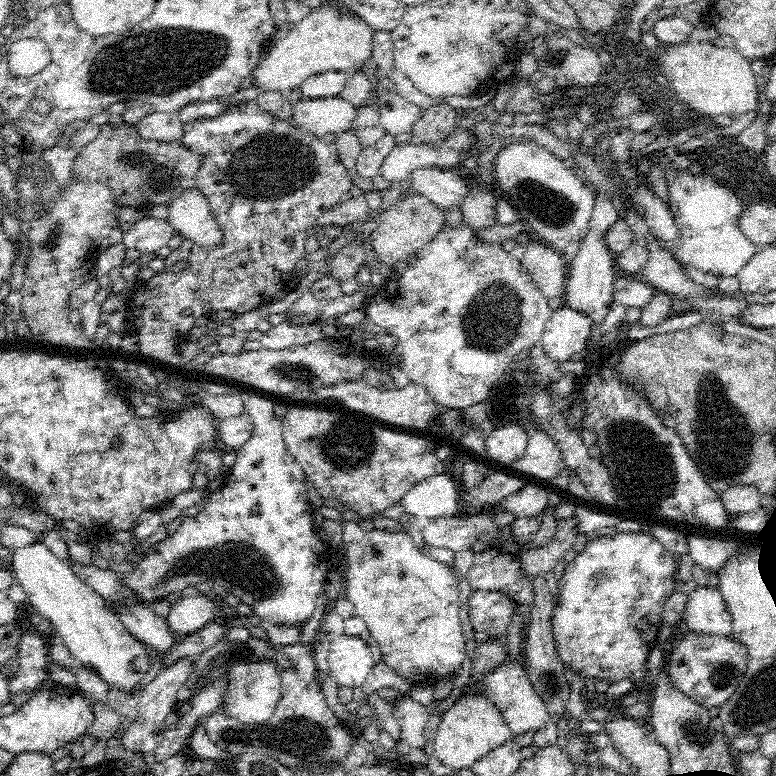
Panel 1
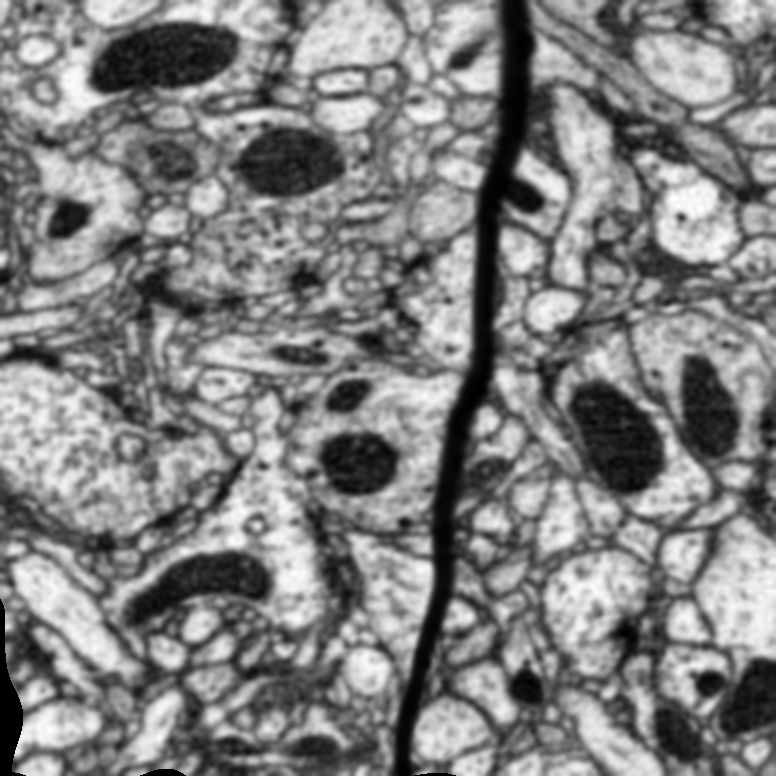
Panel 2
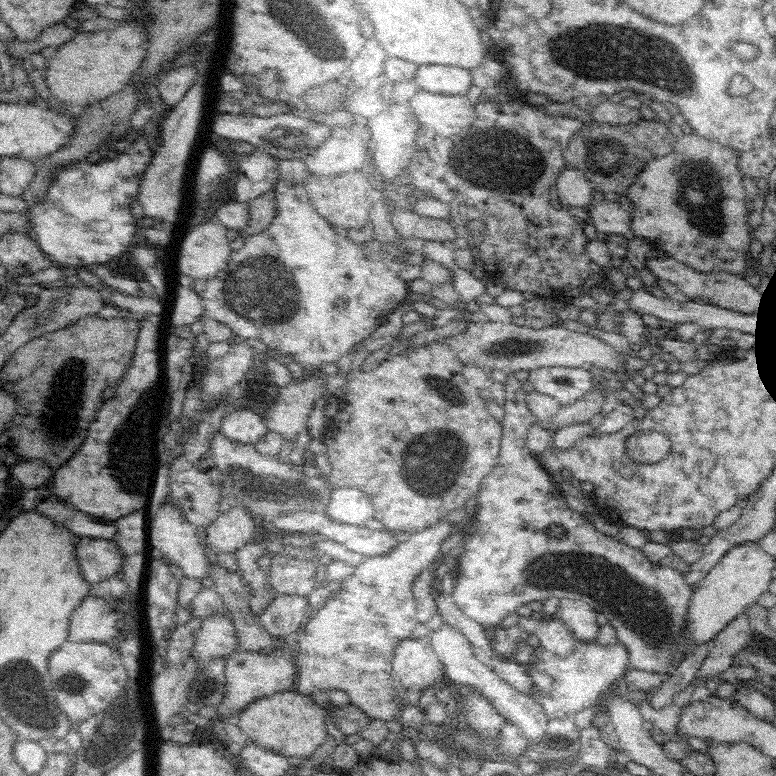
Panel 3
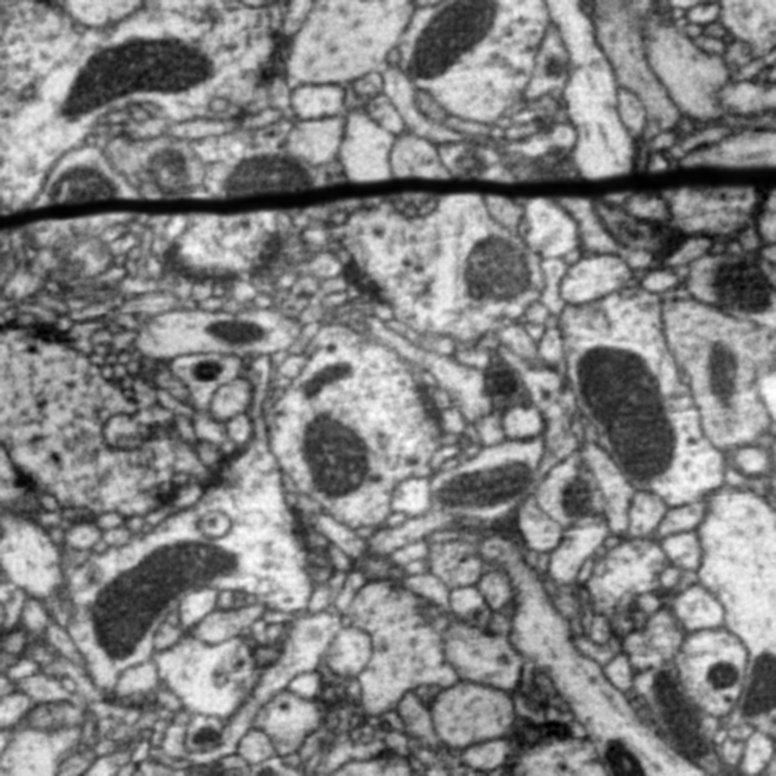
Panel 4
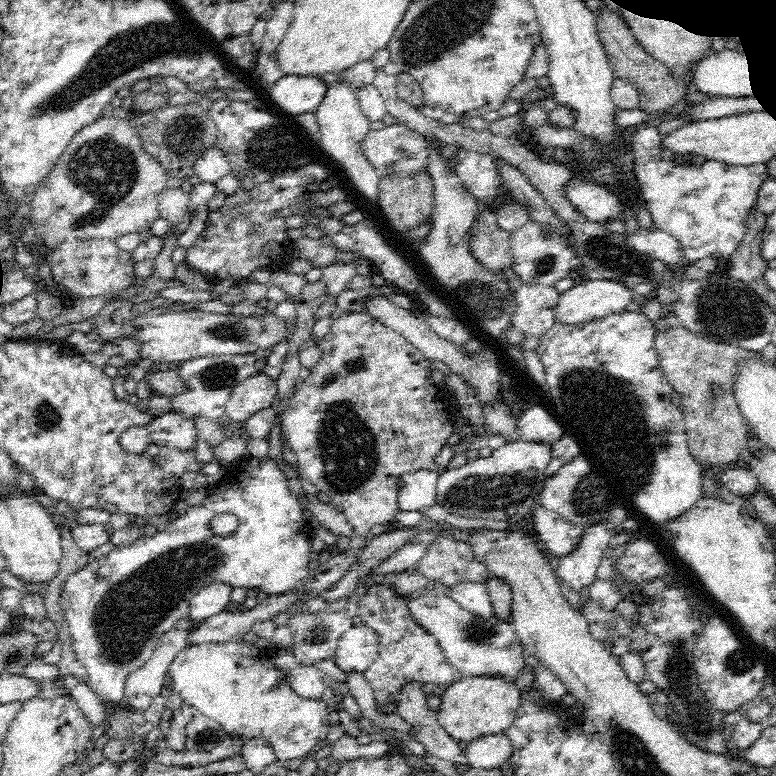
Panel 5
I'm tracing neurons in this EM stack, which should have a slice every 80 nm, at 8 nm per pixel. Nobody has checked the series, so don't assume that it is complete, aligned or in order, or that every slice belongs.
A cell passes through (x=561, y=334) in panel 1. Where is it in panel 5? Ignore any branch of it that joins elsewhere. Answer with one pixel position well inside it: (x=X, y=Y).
(x=590, y=299)

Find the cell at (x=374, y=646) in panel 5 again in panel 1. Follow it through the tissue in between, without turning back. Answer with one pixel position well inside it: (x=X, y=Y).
(x=350, y=659)

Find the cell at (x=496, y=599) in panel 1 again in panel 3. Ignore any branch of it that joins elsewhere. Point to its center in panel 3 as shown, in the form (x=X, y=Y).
(x=284, y=614)

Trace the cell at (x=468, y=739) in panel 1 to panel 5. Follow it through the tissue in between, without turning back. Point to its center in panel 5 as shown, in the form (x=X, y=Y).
(x=473, y=706)

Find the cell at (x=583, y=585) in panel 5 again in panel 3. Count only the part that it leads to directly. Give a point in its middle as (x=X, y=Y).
(x=168, y=532)

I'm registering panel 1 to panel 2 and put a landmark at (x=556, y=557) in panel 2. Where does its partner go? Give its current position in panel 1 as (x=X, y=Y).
(x=586, y=544)

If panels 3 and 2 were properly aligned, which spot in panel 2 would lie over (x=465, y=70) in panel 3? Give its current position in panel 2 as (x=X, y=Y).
(x=316, y=73)

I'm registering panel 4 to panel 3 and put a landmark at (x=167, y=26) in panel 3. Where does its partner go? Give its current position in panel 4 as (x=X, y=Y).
(x=632, y=43)

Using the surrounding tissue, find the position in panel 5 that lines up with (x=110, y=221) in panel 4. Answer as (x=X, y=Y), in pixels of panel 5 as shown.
(x=122, y=231)

